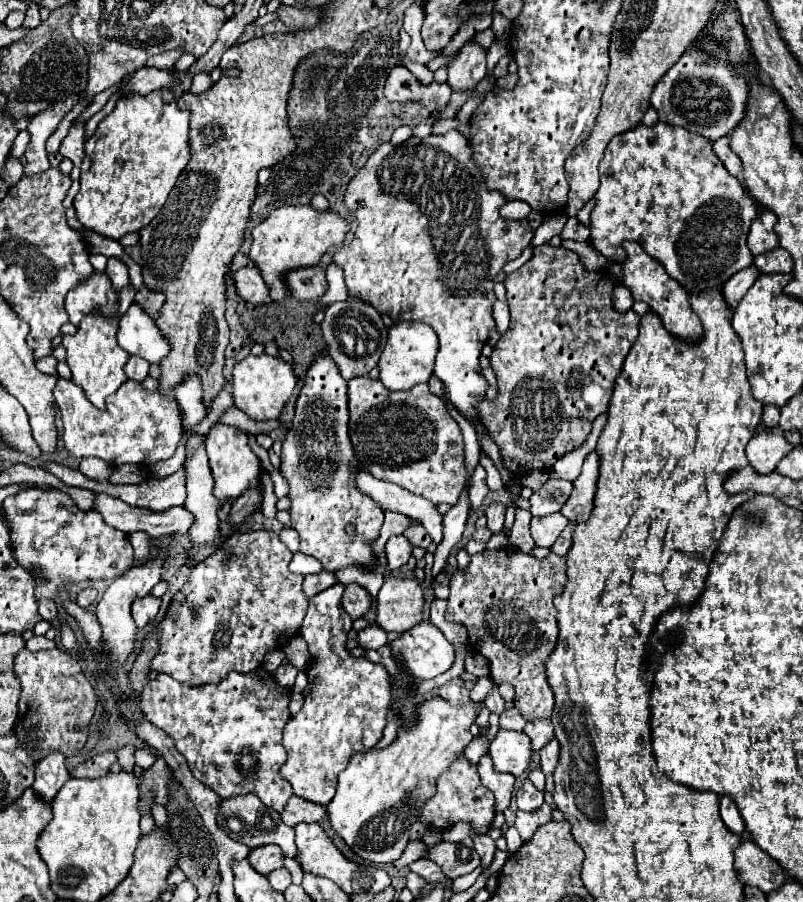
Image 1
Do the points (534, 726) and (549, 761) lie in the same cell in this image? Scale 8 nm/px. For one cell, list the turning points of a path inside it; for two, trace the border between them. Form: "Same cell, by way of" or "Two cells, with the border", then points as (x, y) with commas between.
Two cells, with the border (539, 752), (540, 750), (542, 750), (542, 748), (544, 748), (544, 746), (546, 746), (546, 744), (549, 744), (555, 737)

